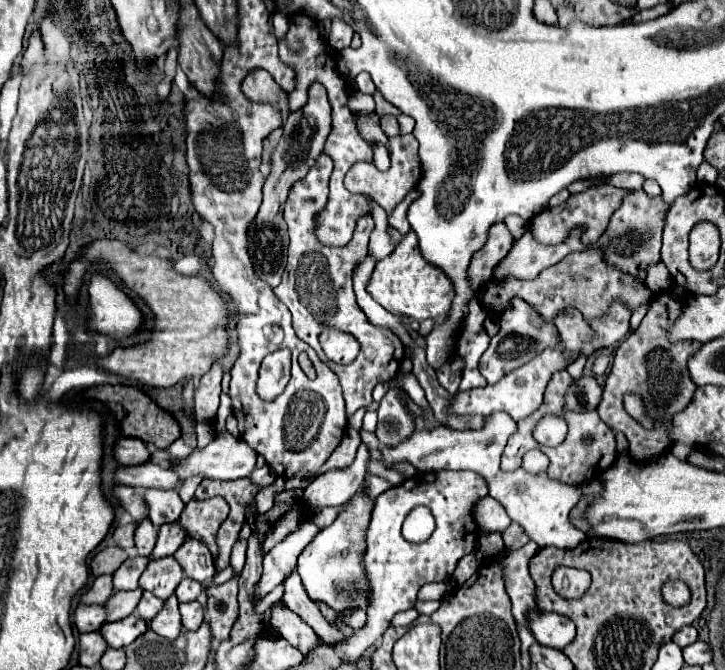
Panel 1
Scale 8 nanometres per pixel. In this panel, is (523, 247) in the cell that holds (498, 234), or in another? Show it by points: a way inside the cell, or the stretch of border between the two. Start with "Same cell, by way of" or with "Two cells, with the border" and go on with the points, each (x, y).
Two cells, with the border (493, 280), (493, 269), (497, 267), (498, 262), (501, 262), (506, 257), (506, 254), (512, 249), (515, 239)

